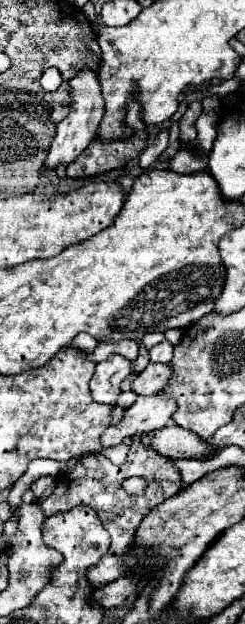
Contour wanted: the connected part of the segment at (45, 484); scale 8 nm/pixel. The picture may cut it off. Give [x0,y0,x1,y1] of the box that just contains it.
[32,477,54,499]

